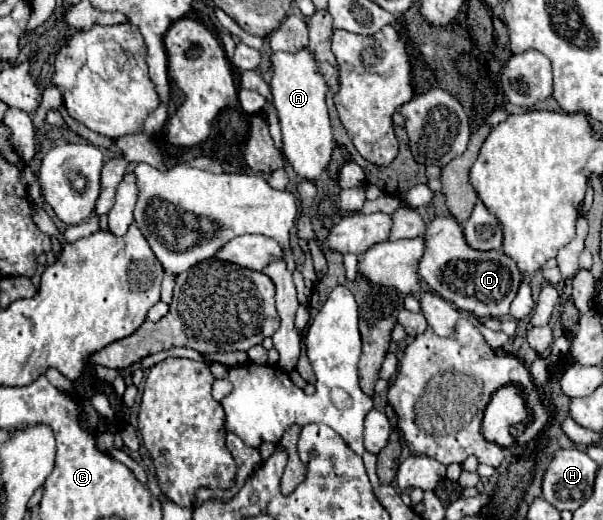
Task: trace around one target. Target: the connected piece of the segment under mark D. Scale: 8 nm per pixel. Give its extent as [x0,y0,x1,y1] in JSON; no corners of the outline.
[419,218,521,318]

